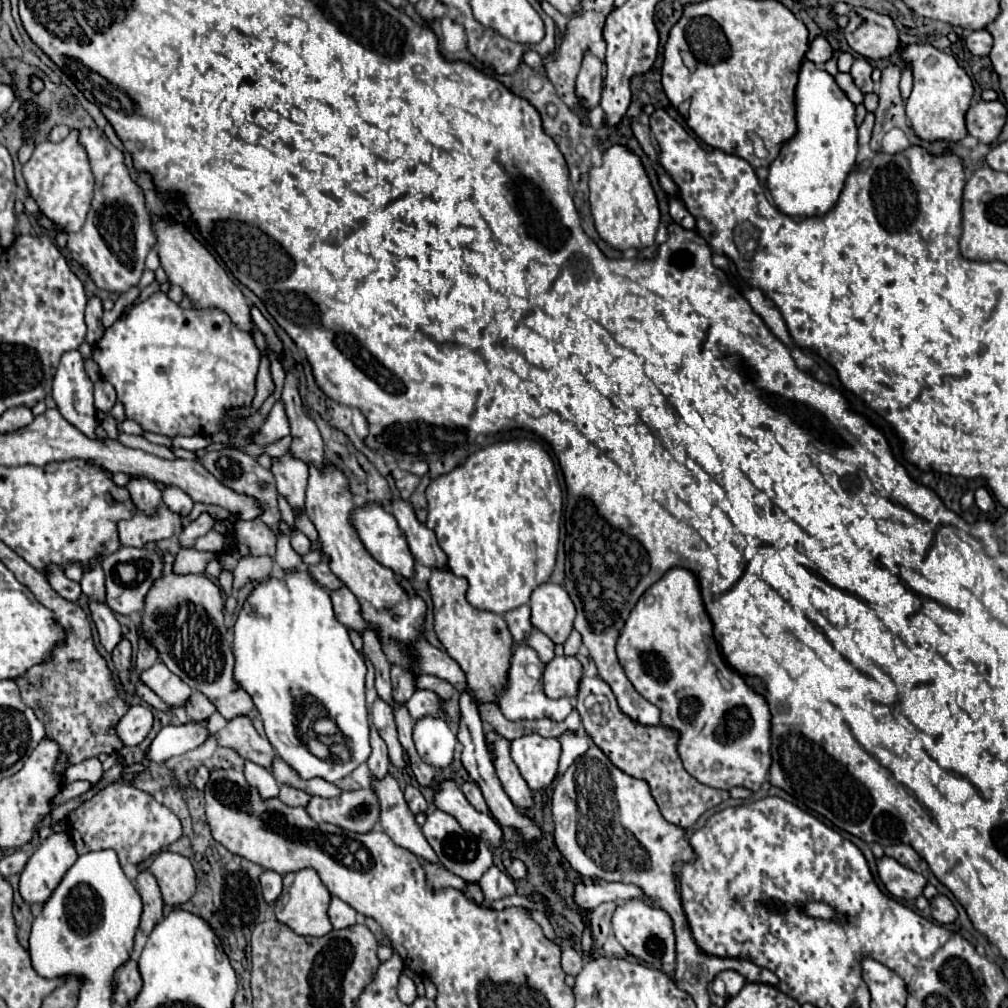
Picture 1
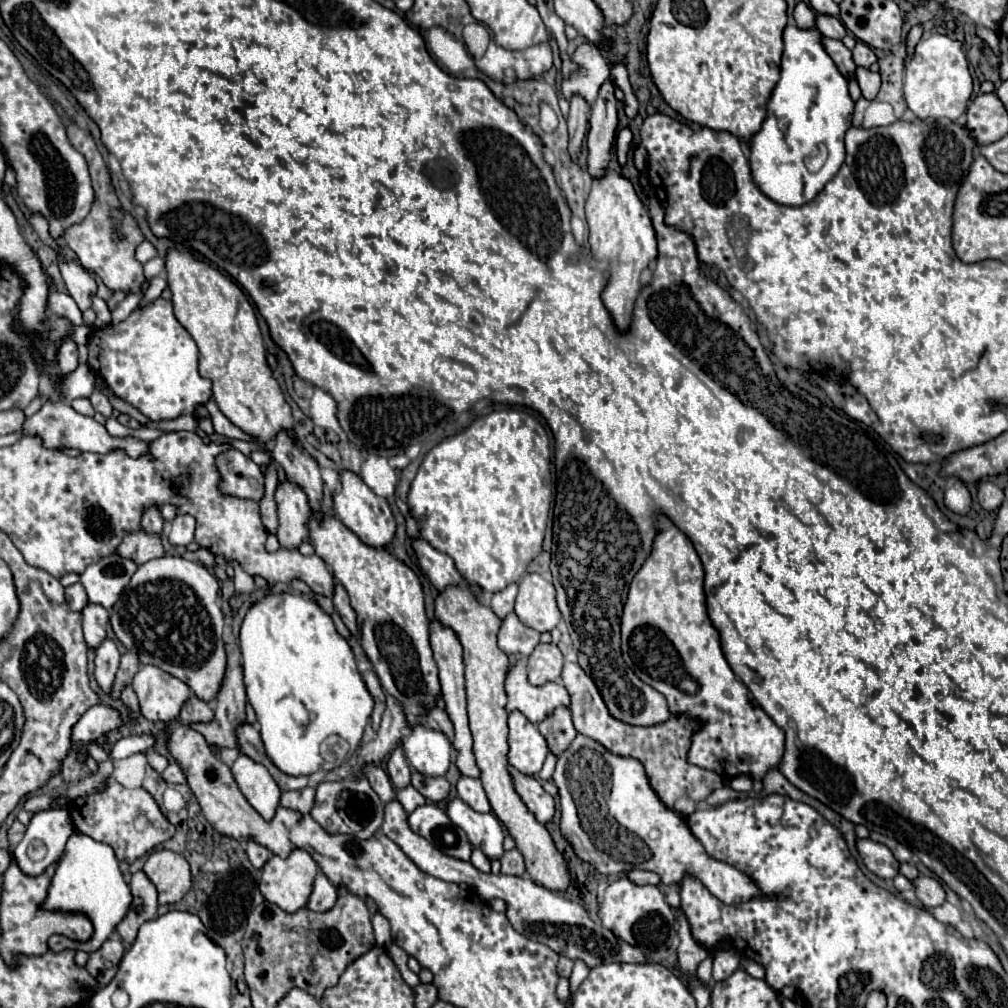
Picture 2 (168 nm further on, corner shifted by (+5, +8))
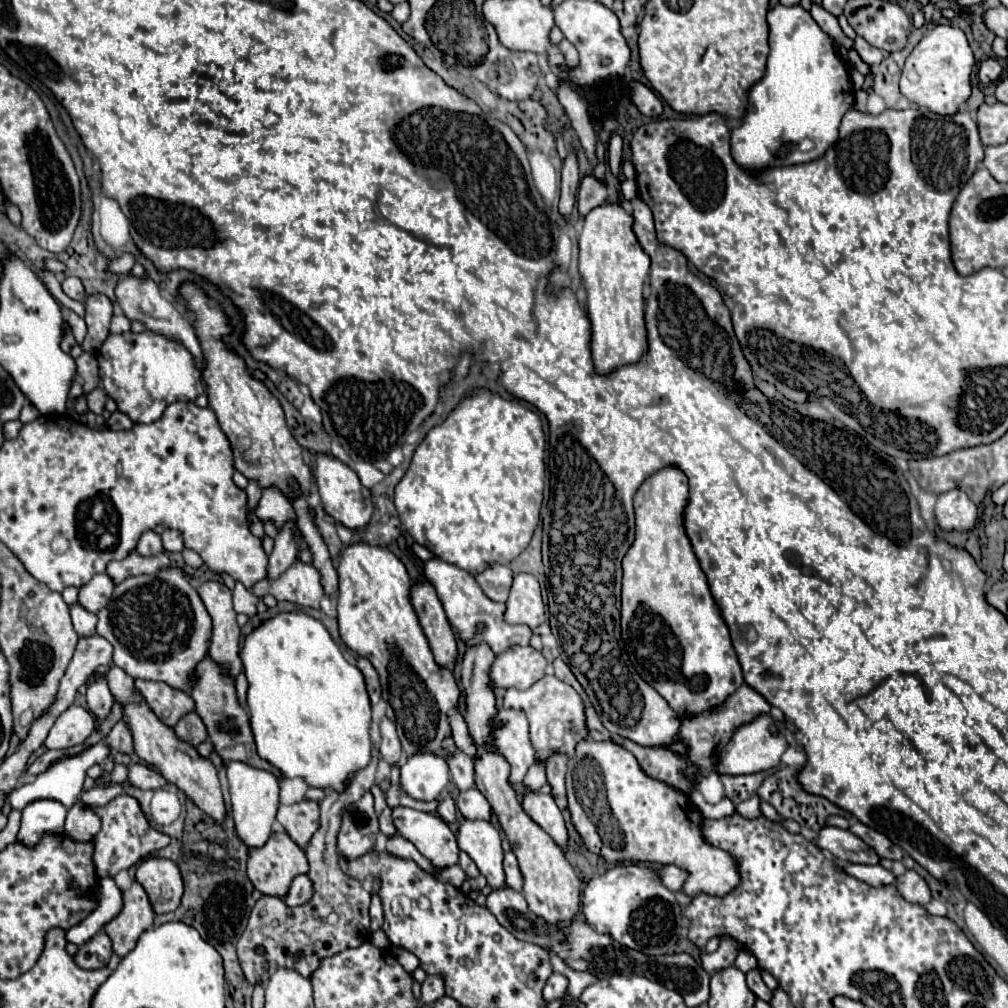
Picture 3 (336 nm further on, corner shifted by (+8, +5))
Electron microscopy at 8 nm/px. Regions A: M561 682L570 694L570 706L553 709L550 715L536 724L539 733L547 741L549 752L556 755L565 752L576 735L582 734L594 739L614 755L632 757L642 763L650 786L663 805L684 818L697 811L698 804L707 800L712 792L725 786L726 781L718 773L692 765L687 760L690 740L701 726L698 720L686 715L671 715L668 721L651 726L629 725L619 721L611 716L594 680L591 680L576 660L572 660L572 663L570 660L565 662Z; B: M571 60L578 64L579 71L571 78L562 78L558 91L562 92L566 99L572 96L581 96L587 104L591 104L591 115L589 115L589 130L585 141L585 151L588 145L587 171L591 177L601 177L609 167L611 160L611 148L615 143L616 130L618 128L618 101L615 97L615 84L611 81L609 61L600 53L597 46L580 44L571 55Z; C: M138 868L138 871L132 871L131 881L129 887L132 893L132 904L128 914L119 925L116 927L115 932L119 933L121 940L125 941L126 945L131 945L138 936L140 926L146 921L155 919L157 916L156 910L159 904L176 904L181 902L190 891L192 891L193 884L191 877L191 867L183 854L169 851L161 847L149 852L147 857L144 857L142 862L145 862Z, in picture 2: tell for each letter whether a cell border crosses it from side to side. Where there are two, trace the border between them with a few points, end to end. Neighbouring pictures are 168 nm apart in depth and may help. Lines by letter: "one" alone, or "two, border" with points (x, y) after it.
A: two, border (569, 707), (572, 724), (579, 733)
B: two, border (610, 80), (607, 79), (599, 87), (592, 104)
C: two, border (142, 868), (147, 878), (155, 886), (159, 903)

